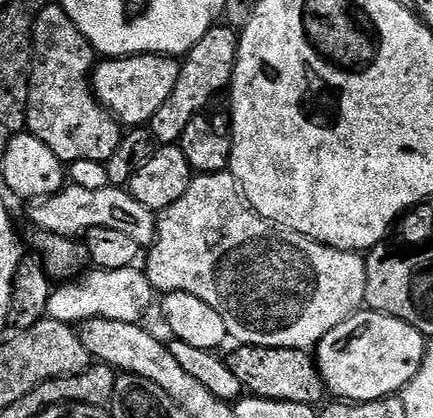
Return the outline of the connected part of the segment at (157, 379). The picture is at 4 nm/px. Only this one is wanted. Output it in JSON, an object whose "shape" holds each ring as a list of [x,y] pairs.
{"shape":[[[81,320],[78,324],[78,337],[81,346],[88,352],[93,361],[99,362],[103,367],[111,368],[117,373],[129,372],[137,376],[145,385],[153,384],[154,387],[169,393],[172,402],[178,402],[181,389],[171,384],[169,377],[174,373],[174,364],[170,359],[159,339],[155,335],[146,333],[136,324],[127,324],[121,320]]]}

